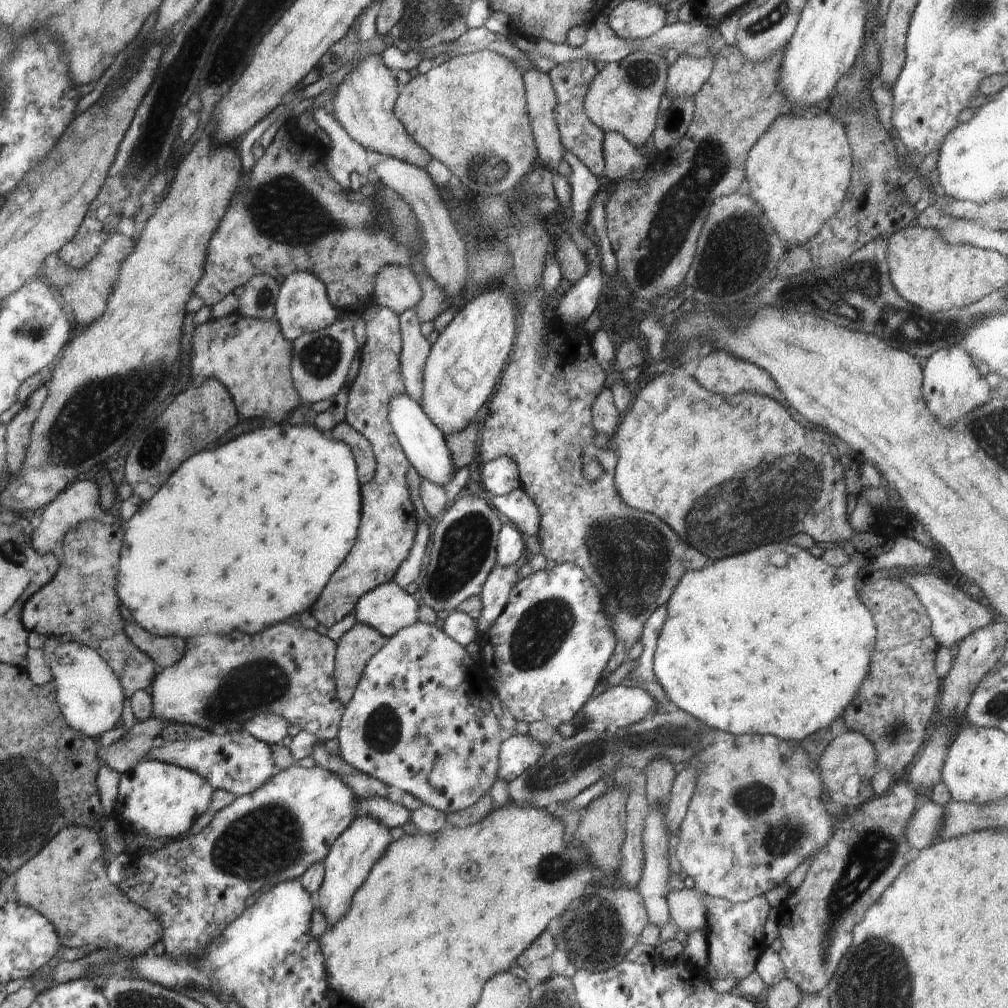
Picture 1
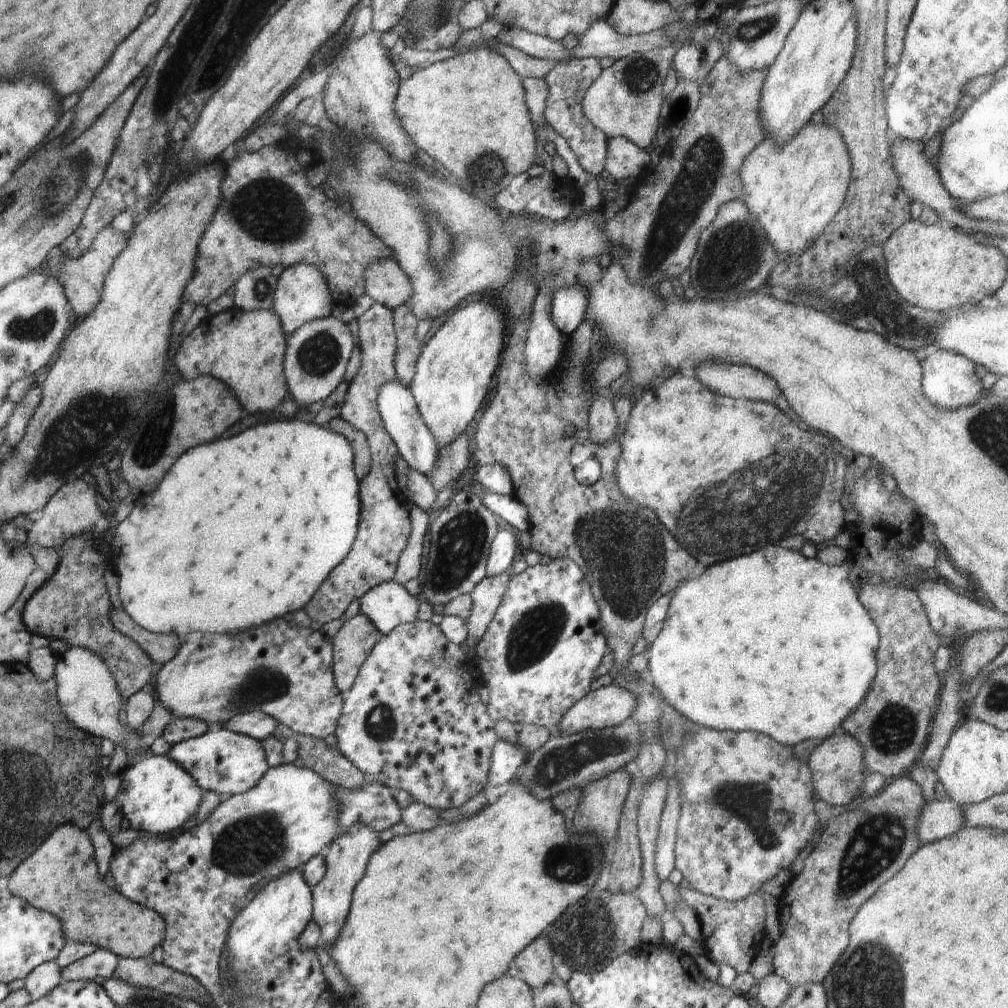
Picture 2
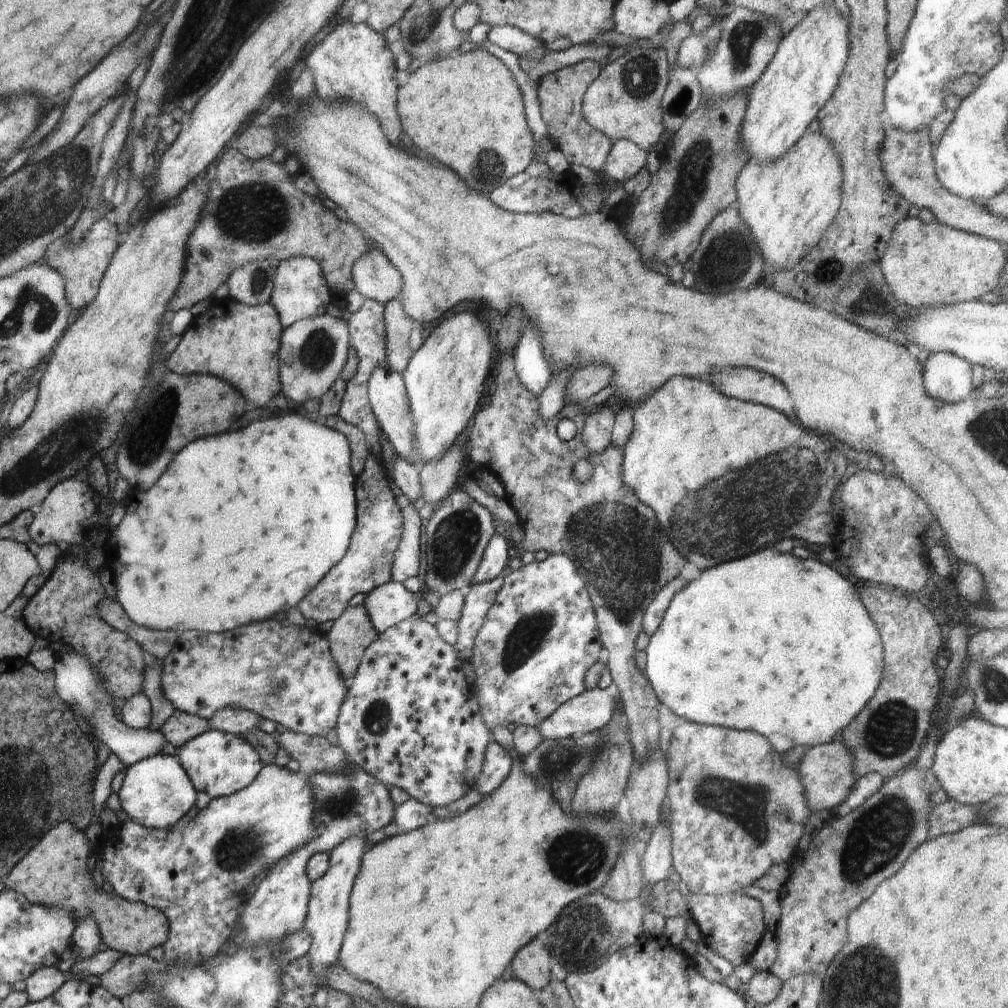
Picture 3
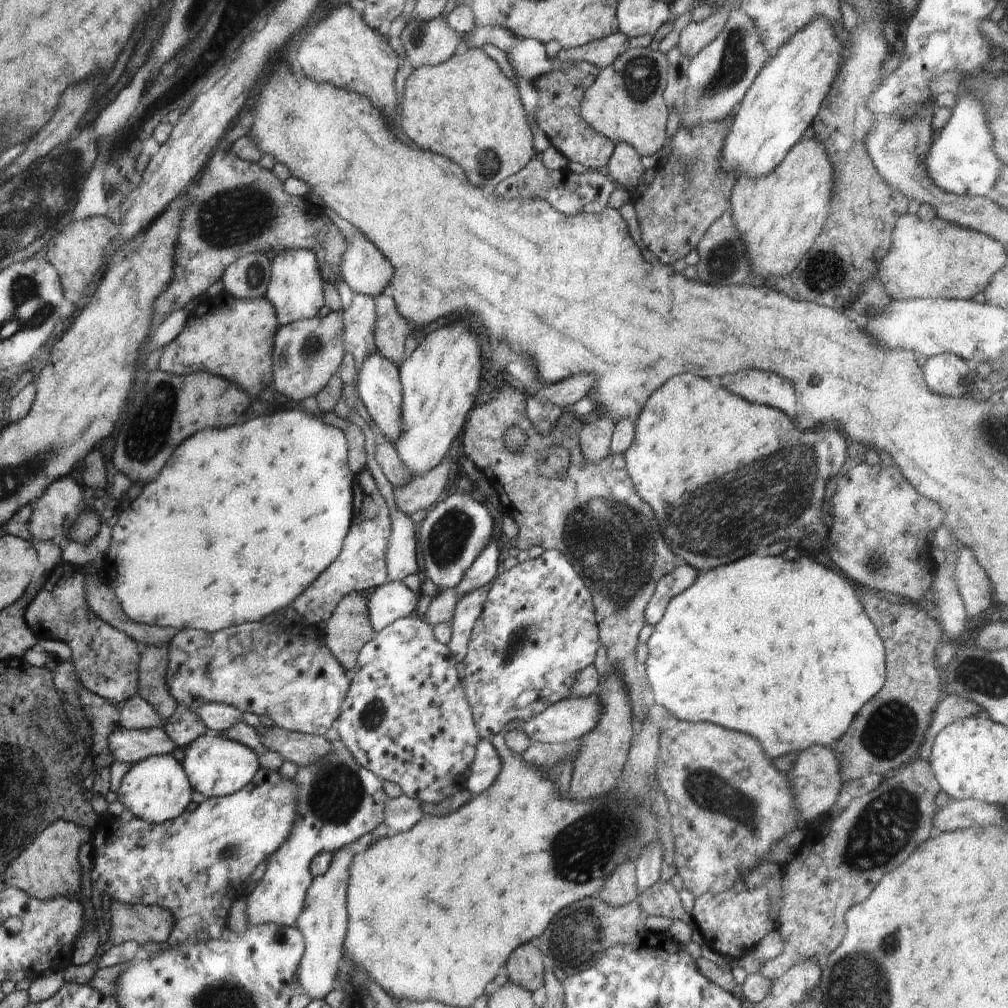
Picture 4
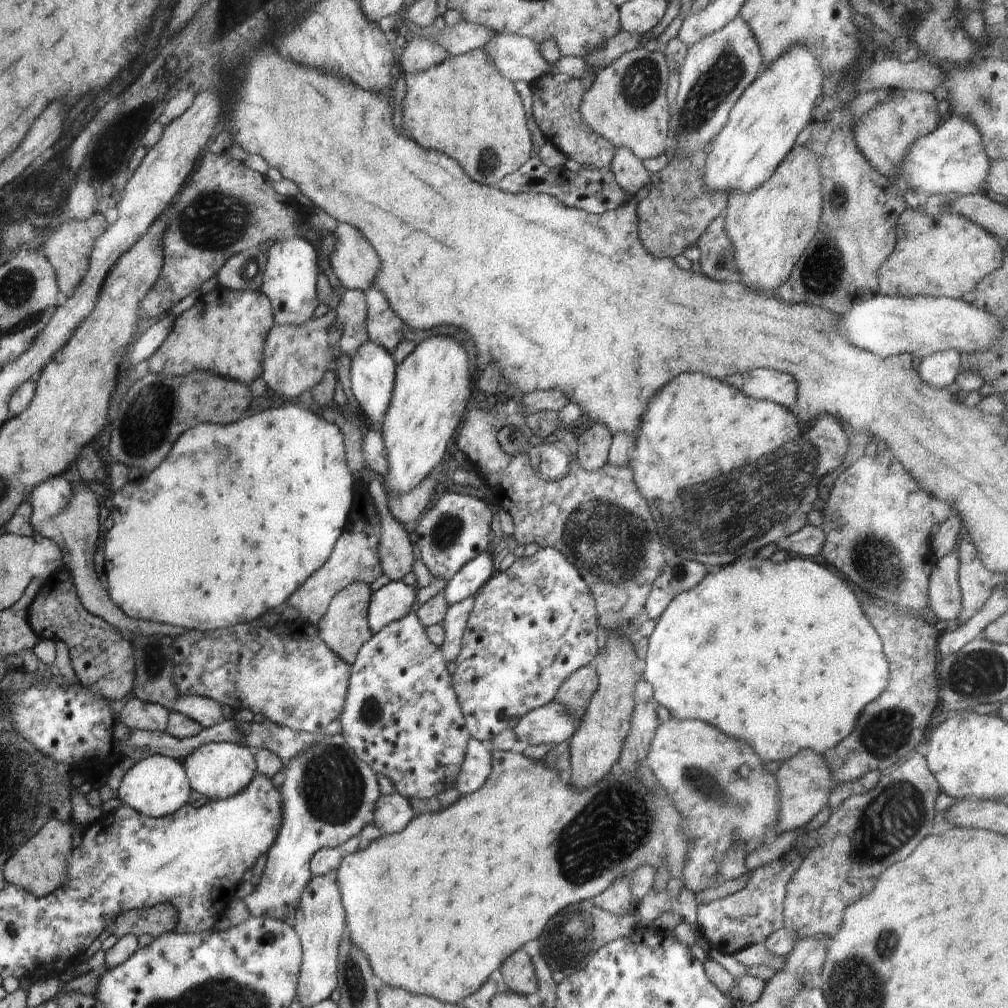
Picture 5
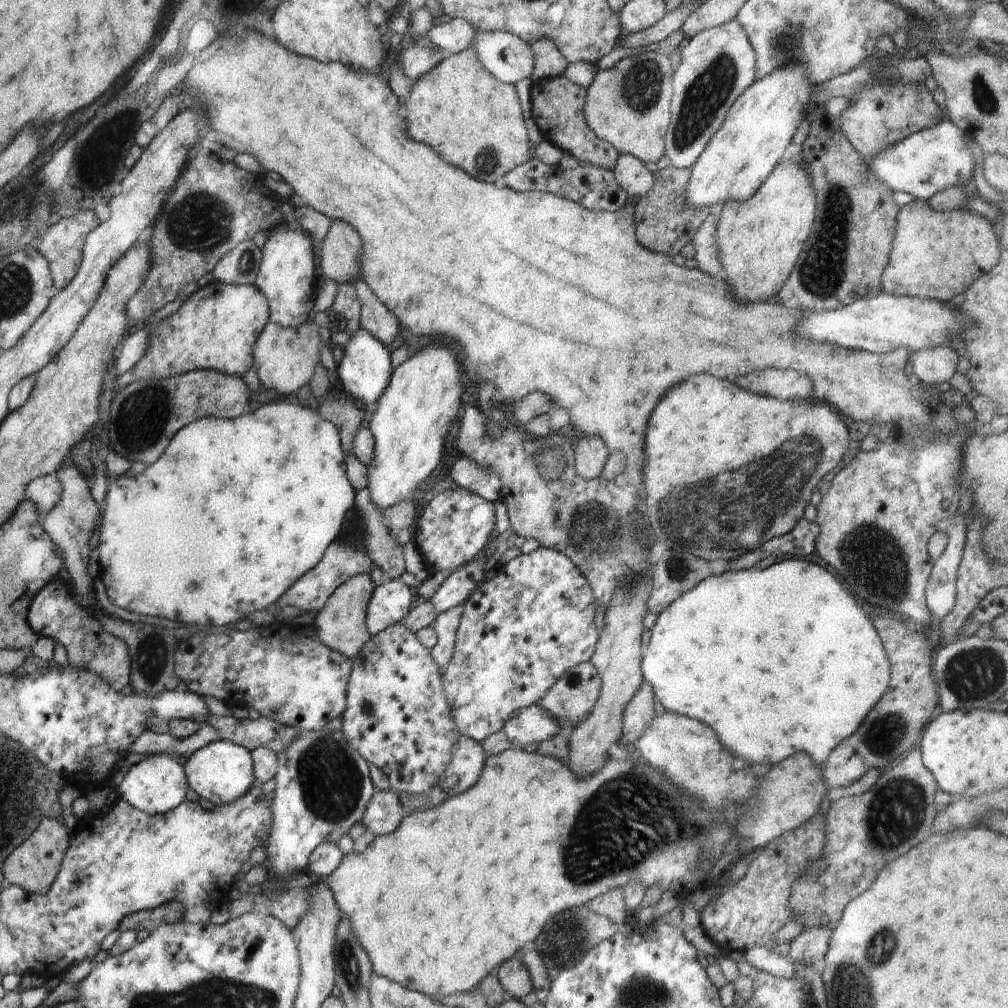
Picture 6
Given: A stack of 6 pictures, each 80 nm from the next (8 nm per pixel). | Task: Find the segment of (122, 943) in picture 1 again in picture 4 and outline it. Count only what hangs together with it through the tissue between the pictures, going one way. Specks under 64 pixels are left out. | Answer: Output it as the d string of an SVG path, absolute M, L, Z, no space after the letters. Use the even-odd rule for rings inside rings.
M59 820L53 822L46 830L24 849L24 852L16 857L8 865L4 873L3 881L6 887L16 887L26 891L32 898L40 900L69 897L70 899L82 898L80 892L80 862L78 862L78 850L84 842L89 842L90 832L88 827L79 824ZM112 901L109 924L109 941L114 945L134 941L142 946L149 940L164 945L172 932L174 916L158 905Z

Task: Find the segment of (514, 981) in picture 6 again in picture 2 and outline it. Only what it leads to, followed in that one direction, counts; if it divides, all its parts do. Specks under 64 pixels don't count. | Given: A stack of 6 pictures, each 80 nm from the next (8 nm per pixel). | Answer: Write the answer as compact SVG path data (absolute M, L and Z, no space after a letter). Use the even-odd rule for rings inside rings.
M544 934L536 937L514 960L519 968L520 976L533 990L539 989L552 980L555 971L552 966L554 956L550 939Z

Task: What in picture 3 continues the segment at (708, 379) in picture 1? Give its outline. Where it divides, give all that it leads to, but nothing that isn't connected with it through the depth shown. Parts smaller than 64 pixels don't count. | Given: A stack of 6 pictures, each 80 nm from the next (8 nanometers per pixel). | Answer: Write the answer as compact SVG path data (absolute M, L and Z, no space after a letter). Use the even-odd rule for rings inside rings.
M734 368L730 370L730 374L726 374L726 370L714 374L712 382L726 396L772 406L784 412L788 418L796 420L790 394L786 392L784 384L772 375L768 376L764 372L750 368Z

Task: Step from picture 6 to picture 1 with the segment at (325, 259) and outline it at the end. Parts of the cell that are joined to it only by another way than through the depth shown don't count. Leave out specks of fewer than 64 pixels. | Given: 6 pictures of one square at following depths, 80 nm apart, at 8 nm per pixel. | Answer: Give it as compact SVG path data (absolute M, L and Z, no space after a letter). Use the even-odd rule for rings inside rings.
M388 265L387 267L380 269L379 276L375 282L374 303L389 308L398 316L406 309L415 308L423 297L423 290L421 289L419 280L415 274L416 271L412 267Z

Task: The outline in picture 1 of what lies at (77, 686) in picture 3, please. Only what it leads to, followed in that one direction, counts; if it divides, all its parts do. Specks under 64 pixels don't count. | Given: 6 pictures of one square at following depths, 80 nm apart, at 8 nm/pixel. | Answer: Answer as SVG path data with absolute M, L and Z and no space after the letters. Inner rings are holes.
M46 637L41 649L57 688L59 707L66 722L89 737L112 730L118 722L118 712L124 710L125 692L122 692L119 677L110 670L111 665L98 656L99 651L85 644L76 644L76 641L60 641L60 637Z

